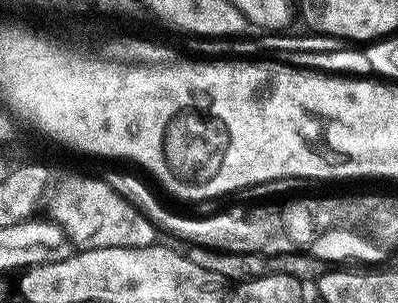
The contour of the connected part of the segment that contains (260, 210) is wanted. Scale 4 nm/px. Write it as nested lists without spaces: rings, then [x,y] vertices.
[[[109,170],[103,174],[103,179],[123,200],[129,201],[156,227],[160,222],[169,222],[169,226],[173,226],[173,234],[199,246],[212,246],[215,250],[248,254],[300,254],[312,251],[320,236],[331,229],[331,224],[324,215],[313,211],[313,198],[309,196],[302,197],[302,202],[289,202],[286,206],[281,200],[255,204],[259,206],[249,206],[246,210],[241,206],[233,206],[226,214],[201,216],[201,226],[189,226],[189,222],[181,222],[184,213],[179,212],[176,218],[173,218],[178,212],[176,209],[171,208],[167,214],[161,214],[162,208],[167,205],[166,199],[152,185],[149,187],[140,173],[129,170]]]

